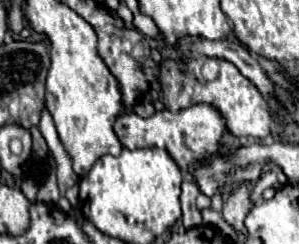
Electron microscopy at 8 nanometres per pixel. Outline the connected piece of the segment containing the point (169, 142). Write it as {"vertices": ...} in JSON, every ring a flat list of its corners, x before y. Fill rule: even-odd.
{"vertices":[[193,104,179,112,155,112,149,118,141,118,137,114,123,114,115,122,115,134,123,142,125,148,165,148,171,158,177,162,177,166,183,172,193,172,195,164,201,160,211,158,213,154,221,154,223,146,223,134,227,132,225,120,219,114,219,110,211,104]]}

